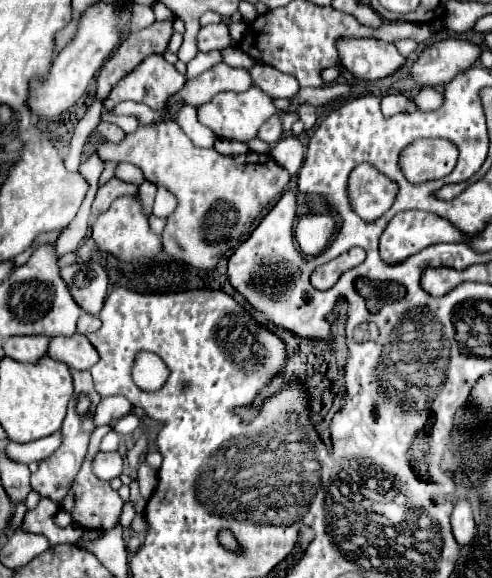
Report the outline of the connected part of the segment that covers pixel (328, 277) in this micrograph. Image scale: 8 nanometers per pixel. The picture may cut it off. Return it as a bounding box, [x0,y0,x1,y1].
[310,247,366,289]

